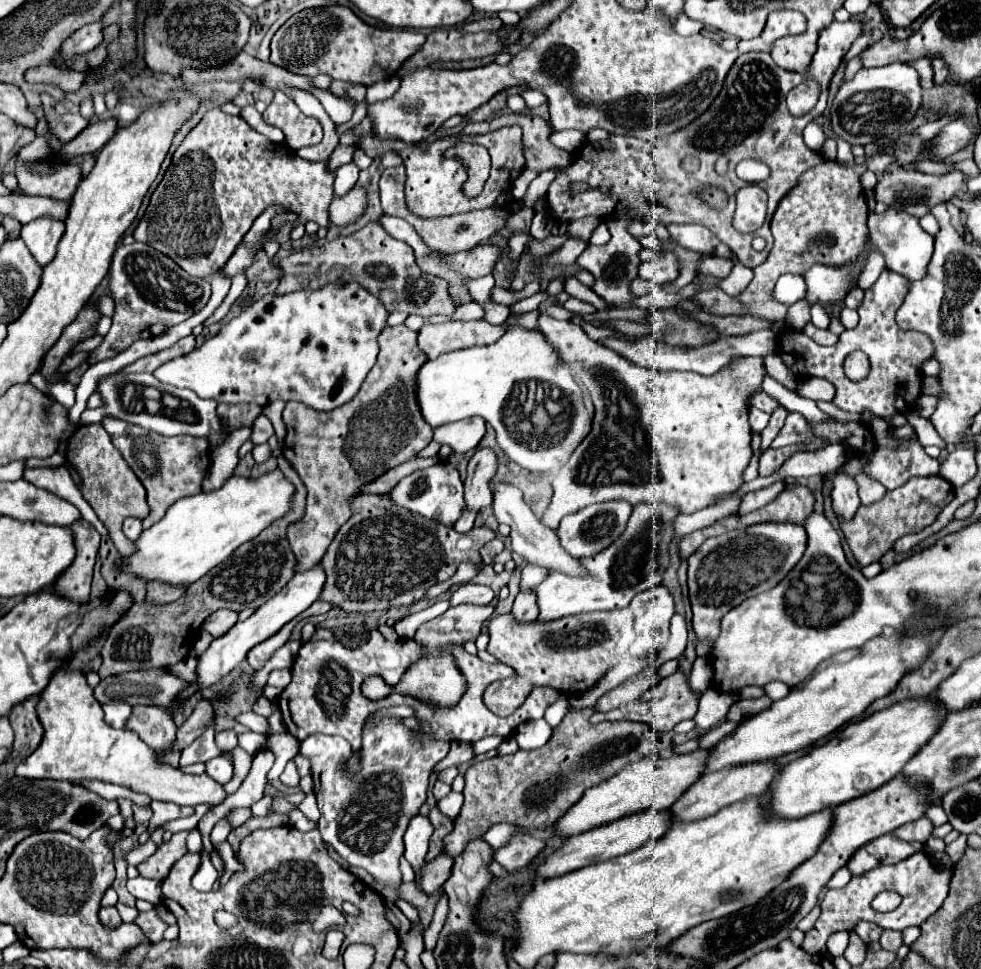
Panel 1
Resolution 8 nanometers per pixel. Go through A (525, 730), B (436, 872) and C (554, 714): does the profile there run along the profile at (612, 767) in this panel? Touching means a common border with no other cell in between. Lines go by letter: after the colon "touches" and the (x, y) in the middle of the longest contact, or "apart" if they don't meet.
A: touches (541, 747)
B: touches (449, 854)
C: touches (562, 718)

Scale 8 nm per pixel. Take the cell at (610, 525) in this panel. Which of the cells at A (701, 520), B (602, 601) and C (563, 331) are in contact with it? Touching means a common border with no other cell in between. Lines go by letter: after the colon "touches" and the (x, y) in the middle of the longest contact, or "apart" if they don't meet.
A: apart
B: touches (613, 541)
C: touches (592, 504)

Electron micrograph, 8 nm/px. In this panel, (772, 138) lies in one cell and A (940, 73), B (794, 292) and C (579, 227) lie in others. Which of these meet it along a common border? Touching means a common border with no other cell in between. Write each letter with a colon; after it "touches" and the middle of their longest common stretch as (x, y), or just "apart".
A: apart
B: apart
C: touches (586, 216)

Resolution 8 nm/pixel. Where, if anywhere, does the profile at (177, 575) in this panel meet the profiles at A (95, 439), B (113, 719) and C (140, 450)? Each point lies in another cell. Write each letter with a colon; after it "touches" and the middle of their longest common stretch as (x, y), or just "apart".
A: touches (133, 553)
B: apart
C: touches (170, 506)

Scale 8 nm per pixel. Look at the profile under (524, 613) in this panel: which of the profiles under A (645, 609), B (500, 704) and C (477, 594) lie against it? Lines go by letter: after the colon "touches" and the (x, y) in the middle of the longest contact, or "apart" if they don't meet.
A: apart
B: touches (522, 620)
C: apart

